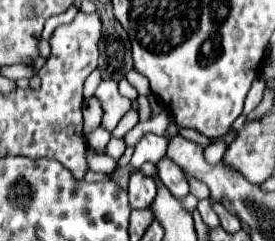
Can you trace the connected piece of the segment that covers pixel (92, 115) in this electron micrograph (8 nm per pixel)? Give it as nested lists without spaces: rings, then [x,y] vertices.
[[[95,96],[85,100],[83,102],[83,134],[93,132],[101,124],[101,118],[103,118],[101,102]]]

